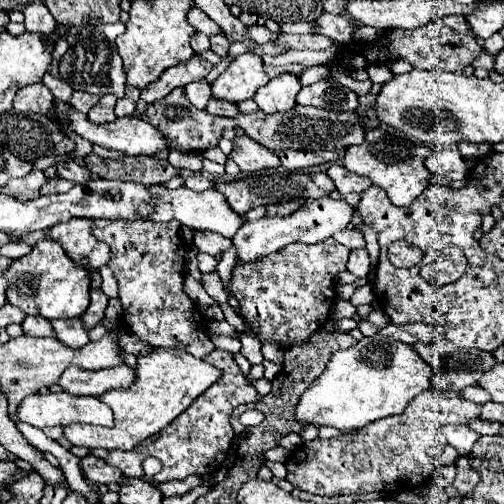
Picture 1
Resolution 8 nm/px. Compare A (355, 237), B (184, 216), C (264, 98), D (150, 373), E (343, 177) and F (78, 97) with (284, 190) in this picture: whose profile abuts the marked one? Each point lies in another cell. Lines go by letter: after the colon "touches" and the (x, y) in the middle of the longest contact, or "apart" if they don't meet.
A: apart
B: touches (227, 202)
C: apart
D: apart
E: touches (331, 179)
F: apart

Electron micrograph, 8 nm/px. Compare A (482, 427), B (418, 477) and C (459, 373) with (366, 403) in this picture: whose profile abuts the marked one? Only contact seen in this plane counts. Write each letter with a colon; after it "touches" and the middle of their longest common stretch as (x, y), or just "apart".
A: apart
B: touches (397, 414)
C: touches (426, 362)

